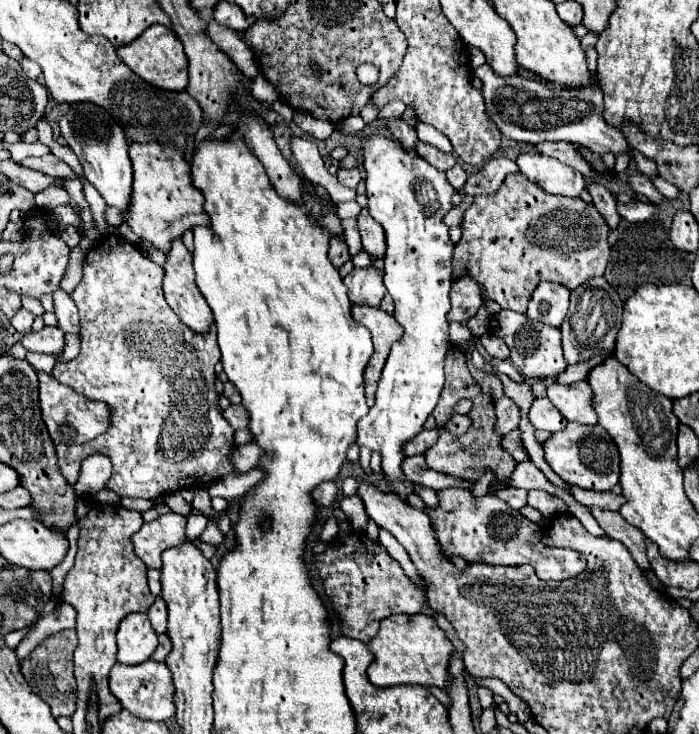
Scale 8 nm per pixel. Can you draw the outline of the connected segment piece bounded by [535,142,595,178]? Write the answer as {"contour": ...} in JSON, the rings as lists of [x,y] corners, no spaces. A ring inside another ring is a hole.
{"contour":[[[539,142],[535,146],[535,150],[539,154],[545,154],[545,156],[551,156],[551,158],[557,158],[559,162],[579,170],[585,178],[593,178],[595,172],[589,168],[589,164],[583,160],[583,156],[575,150],[573,144],[569,142]]]}

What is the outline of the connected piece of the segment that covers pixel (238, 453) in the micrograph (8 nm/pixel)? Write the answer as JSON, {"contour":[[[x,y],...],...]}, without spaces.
{"contour":[[[245,444],[245,446],[237,446],[231,452],[231,464],[235,468],[235,472],[245,474],[251,468],[257,466],[257,460],[261,458],[261,450],[257,448],[257,444]]]}

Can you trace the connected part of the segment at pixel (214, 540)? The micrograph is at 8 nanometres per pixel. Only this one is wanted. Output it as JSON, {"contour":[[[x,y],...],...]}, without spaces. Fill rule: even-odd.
{"contour":[[[207,522],[207,528],[205,528],[205,532],[199,536],[199,540],[203,540],[203,542],[209,542],[209,544],[221,544],[221,540],[223,540],[223,534],[219,532],[219,528],[213,524],[213,522]]]}

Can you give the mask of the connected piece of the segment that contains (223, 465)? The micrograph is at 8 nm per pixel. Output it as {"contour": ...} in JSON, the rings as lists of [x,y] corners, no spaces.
{"contour":[[[105,236],[101,242],[99,250],[91,250],[85,256],[85,266],[83,266],[83,278],[79,282],[79,286],[73,290],[73,302],[79,308],[79,316],[81,316],[81,352],[75,360],[71,362],[57,362],[53,368],[53,376],[65,384],[71,386],[75,392],[83,394],[89,400],[101,400],[109,406],[109,430],[101,436],[97,436],[95,440],[87,442],[87,444],[57,444],[55,452],[57,452],[57,460],[59,460],[59,470],[65,476],[65,480],[73,486],[77,482],[79,476],[79,466],[81,460],[85,460],[89,454],[105,454],[111,462],[113,462],[113,476],[109,480],[109,488],[113,492],[117,492],[121,498],[125,496],[137,496],[137,498],[161,498],[169,492],[175,490],[183,490],[187,486],[197,486],[197,484],[209,484],[225,474],[233,474],[233,468],[229,468],[229,448],[233,448],[233,428],[229,428],[229,422],[223,420],[221,408],[219,408],[219,396],[215,392],[215,364],[219,362],[219,348],[217,348],[217,338],[215,338],[215,326],[211,328],[211,332],[207,334],[195,334],[189,328],[185,328],[185,324],[181,324],[181,320],[177,318],[177,314],[171,310],[171,306],[165,300],[163,294],[163,270],[153,264],[141,250],[137,250],[133,244],[129,244],[127,240],[123,240],[121,236]]]}

